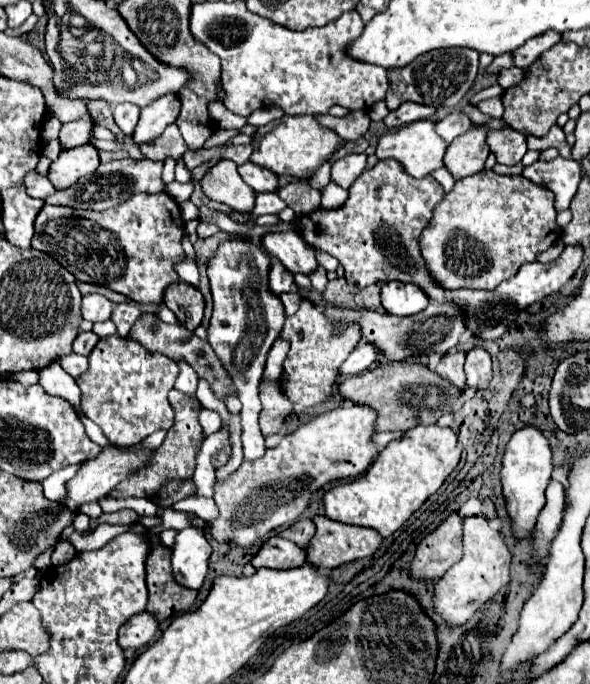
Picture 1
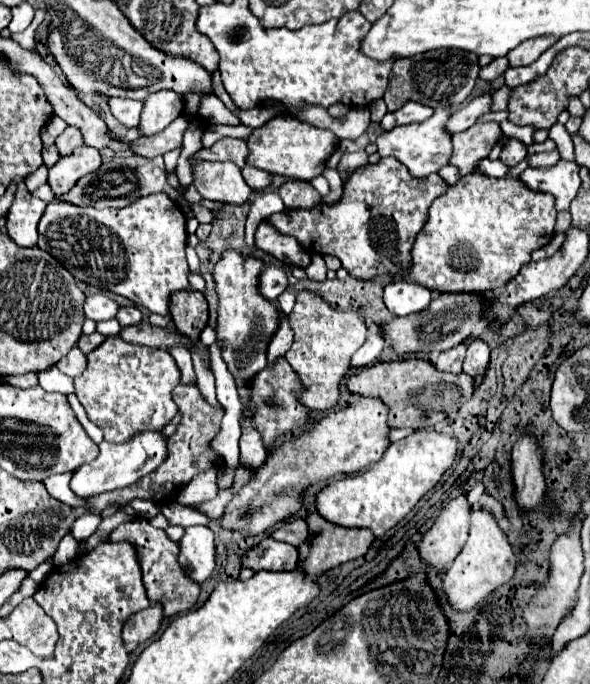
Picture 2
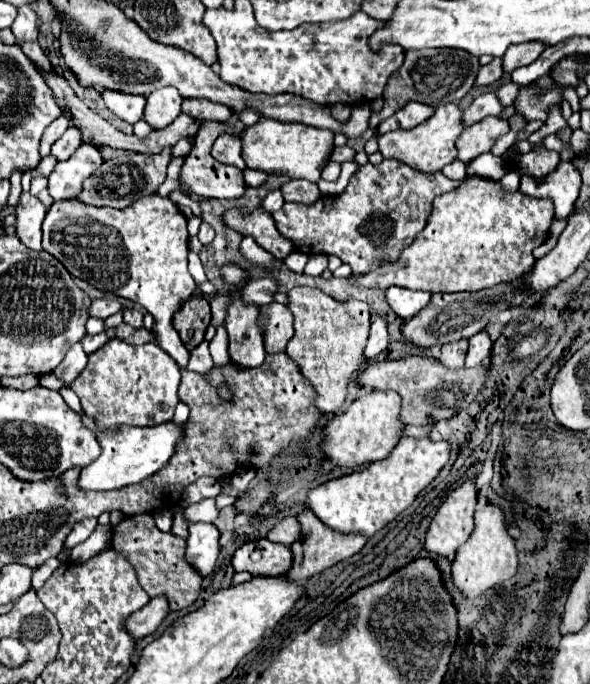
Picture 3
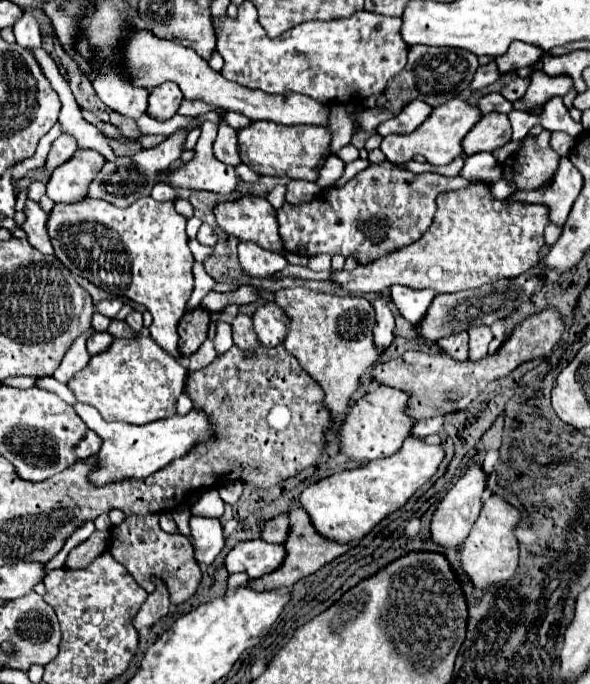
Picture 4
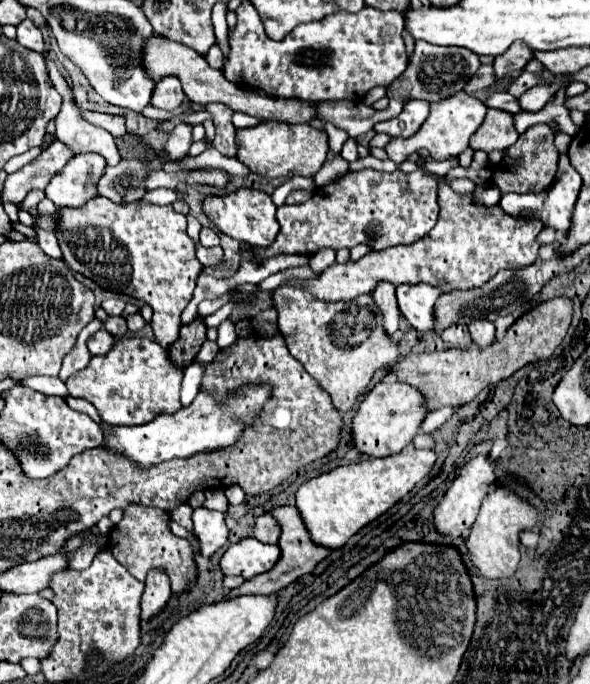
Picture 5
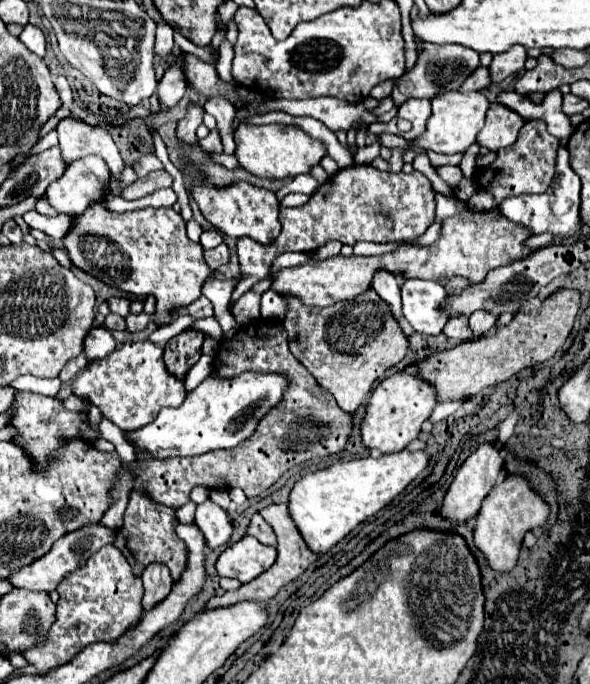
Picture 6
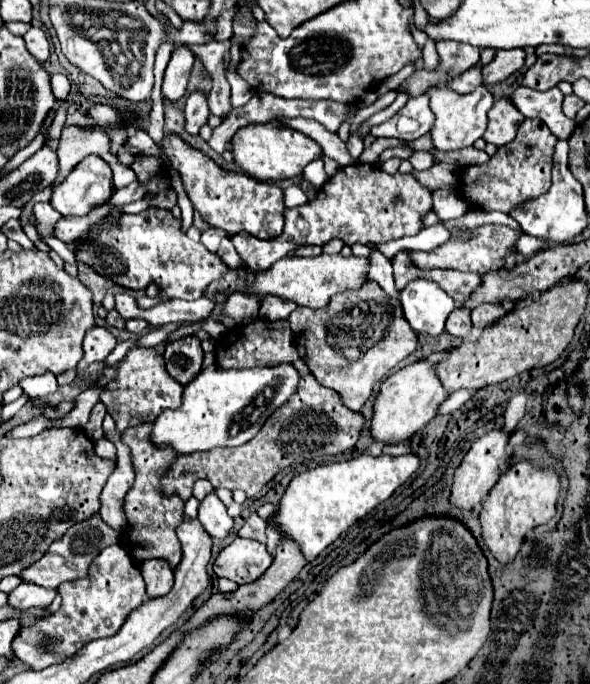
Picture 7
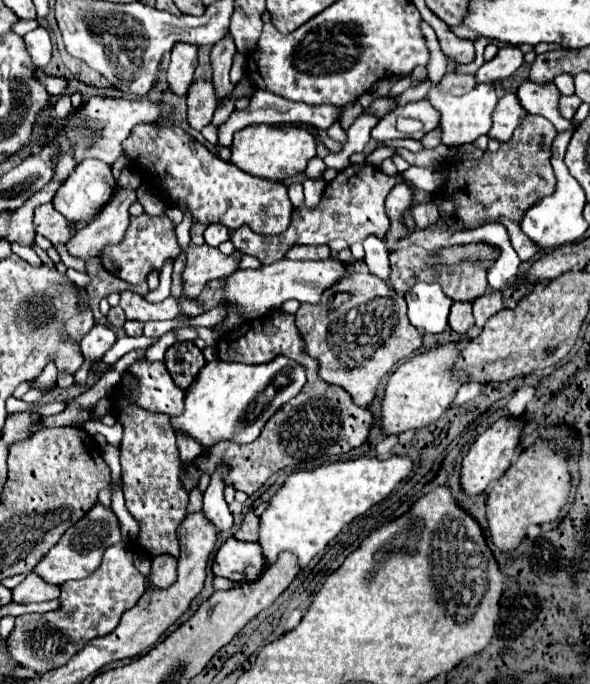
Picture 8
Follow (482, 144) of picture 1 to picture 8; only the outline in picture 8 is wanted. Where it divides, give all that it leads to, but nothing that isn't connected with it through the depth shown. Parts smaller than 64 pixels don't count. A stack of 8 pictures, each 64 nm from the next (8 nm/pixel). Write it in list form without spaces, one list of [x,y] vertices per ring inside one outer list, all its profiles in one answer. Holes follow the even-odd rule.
[[[514,92],[504,94],[496,104],[496,112],[492,114],[492,128],[488,132],[488,138],[498,142],[508,142],[524,116],[526,110],[520,106],[516,94]]]

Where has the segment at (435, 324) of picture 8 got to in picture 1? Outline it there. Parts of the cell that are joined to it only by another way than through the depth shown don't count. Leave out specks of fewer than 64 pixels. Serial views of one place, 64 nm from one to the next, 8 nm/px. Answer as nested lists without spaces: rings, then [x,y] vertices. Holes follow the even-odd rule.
[[[386,282],[380,290],[382,306],[394,316],[412,316],[428,306],[428,296],[416,284]]]

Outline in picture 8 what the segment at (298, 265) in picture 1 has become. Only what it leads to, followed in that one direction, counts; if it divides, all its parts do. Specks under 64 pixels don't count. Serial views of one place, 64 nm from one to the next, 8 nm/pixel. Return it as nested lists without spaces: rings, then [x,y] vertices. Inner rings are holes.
[[[138,124],[132,134],[124,140],[124,152],[126,156],[136,164],[136,168],[142,174],[144,184],[158,194],[166,204],[178,206],[180,210],[190,208],[194,222],[202,224],[224,224],[228,230],[238,230],[240,226],[250,226],[260,236],[272,236],[280,234],[288,228],[290,216],[292,216],[292,204],[286,192],[286,186],[282,182],[272,182],[266,178],[256,178],[240,168],[236,168],[230,162],[222,162],[216,158],[210,150],[206,150],[200,142],[190,138],[182,128],[178,126],[156,126],[156,124]]]

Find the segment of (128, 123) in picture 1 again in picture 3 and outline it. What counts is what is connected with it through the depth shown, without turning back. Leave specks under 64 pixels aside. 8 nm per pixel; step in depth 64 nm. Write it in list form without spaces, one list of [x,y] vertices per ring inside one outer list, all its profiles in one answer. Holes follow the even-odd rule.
[[[106,90],[102,94],[106,106],[124,122],[128,124],[136,124],[142,118],[144,112],[144,104],[146,98],[144,96],[130,96],[130,94],[122,94],[122,92],[112,92]]]

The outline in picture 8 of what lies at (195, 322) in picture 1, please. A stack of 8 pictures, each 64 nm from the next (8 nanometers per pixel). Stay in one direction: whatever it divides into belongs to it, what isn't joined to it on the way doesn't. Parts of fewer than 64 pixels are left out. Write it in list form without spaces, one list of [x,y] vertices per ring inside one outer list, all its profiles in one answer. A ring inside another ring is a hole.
[[[186,340],[176,342],[174,346],[170,346],[166,350],[164,362],[166,362],[166,368],[168,368],[170,376],[172,376],[172,380],[182,390],[186,390],[196,380],[198,372],[206,364],[202,350],[196,348],[194,342],[186,342]]]

